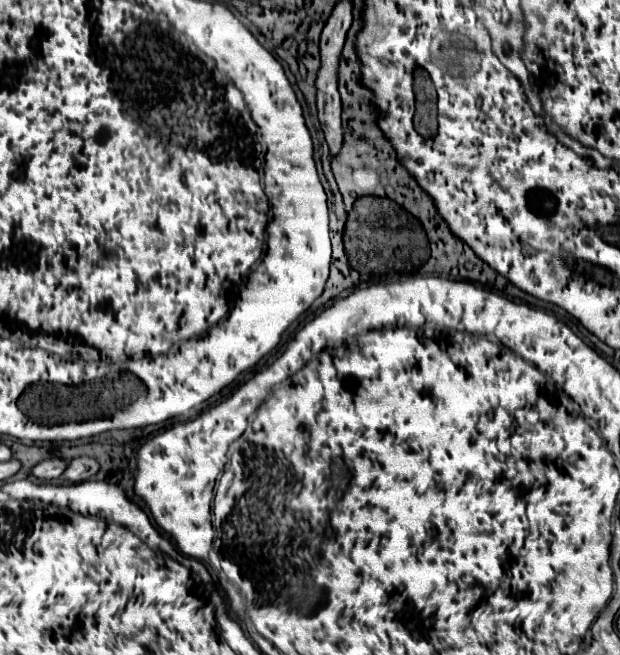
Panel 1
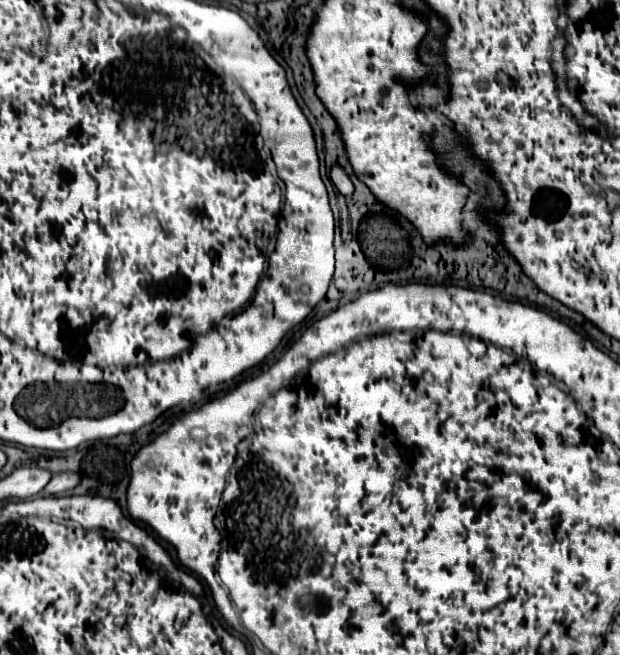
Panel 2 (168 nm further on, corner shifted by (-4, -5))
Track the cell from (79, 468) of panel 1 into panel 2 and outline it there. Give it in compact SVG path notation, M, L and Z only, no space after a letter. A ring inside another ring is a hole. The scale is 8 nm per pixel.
M62 471L62 473L56 473L52 477L52 481L44 487L44 495L58 495L58 493L64 493L64 491L70 491L74 487L78 487L82 481L82 475L76 473L76 471Z

